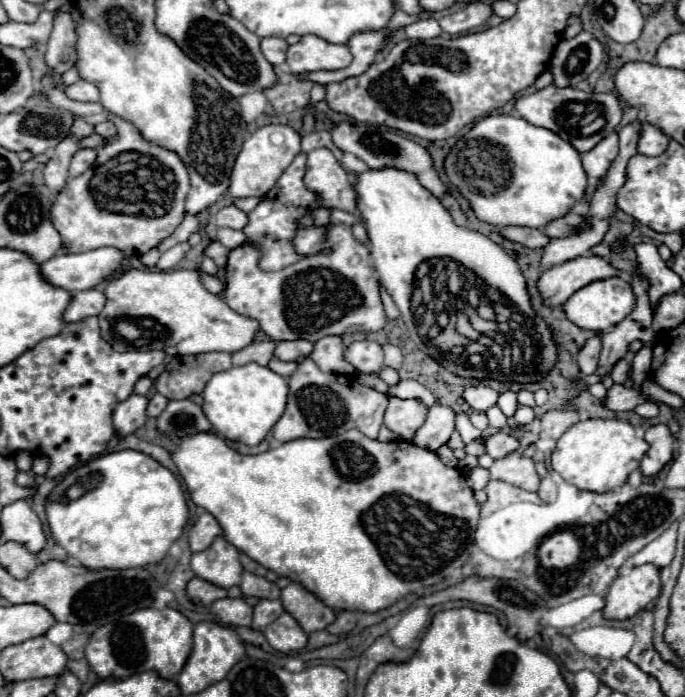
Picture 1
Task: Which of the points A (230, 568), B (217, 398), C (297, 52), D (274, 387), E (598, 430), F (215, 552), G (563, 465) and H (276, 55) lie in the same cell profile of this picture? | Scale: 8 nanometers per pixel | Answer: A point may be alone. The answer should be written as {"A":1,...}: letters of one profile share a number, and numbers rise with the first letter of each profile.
{"A":1,"B":2,"C":3,"D":2,"E":4,"F":1,"G":4,"H":5}

